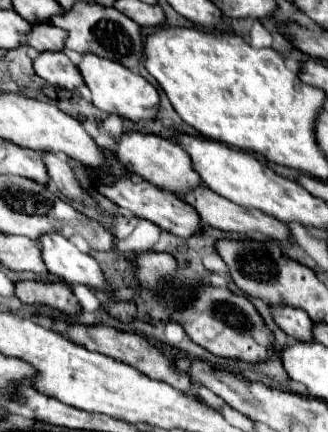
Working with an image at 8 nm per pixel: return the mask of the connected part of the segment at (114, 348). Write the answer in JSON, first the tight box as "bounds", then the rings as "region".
{"bounds":[54,319,198,399],"region":[[[54,319],[54,331],[58,333],[66,333],[70,341],[90,349],[90,351],[98,351],[106,357],[112,357],[116,361],[122,361],[134,369],[138,369],[140,373],[144,373],[146,377],[150,379],[158,379],[158,381],[164,381],[168,385],[172,385],[174,389],[182,391],[182,393],[188,393],[192,397],[198,399],[198,395],[192,391],[192,381],[186,377],[186,373],[182,373],[178,367],[174,367],[170,363],[168,357],[164,357],[164,353],[156,347],[152,347],[142,335],[138,333],[126,333],[126,331],[118,331],[114,327],[108,327],[108,325],[68,325],[64,319]]]}

